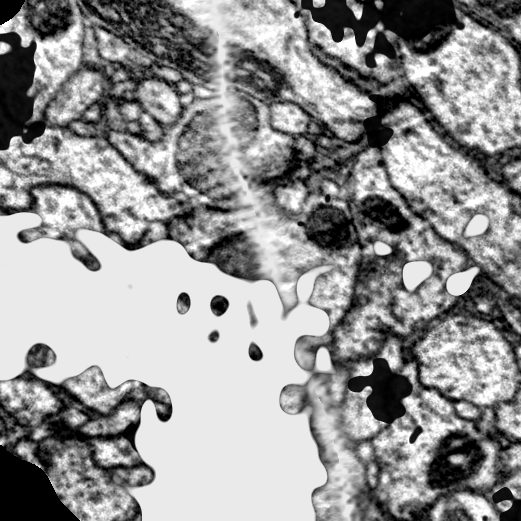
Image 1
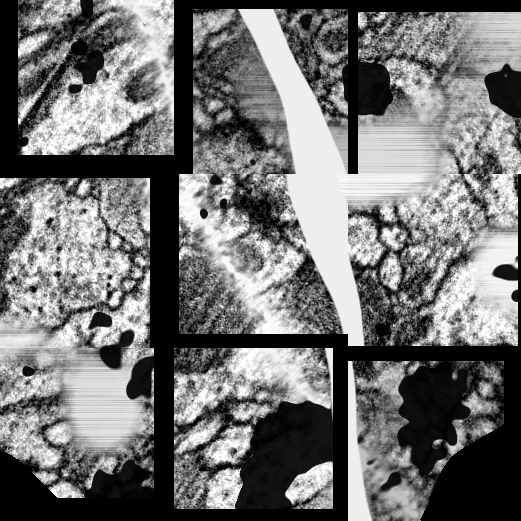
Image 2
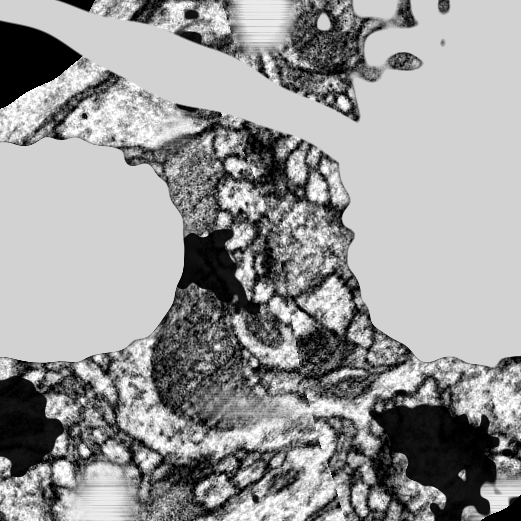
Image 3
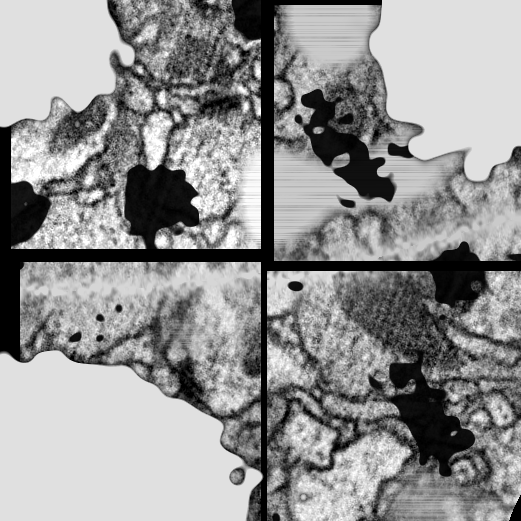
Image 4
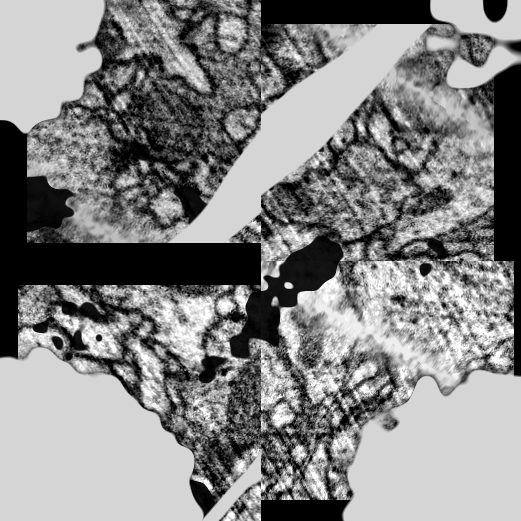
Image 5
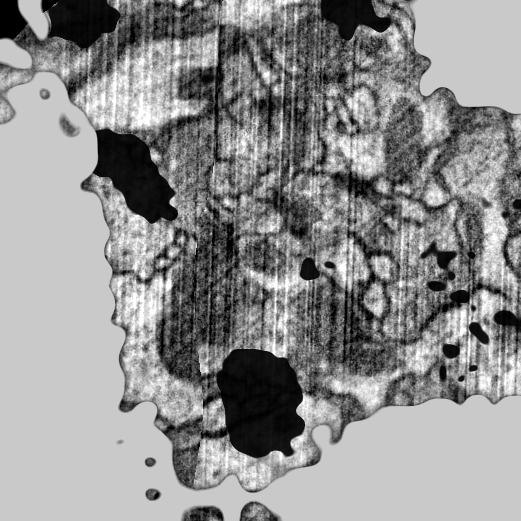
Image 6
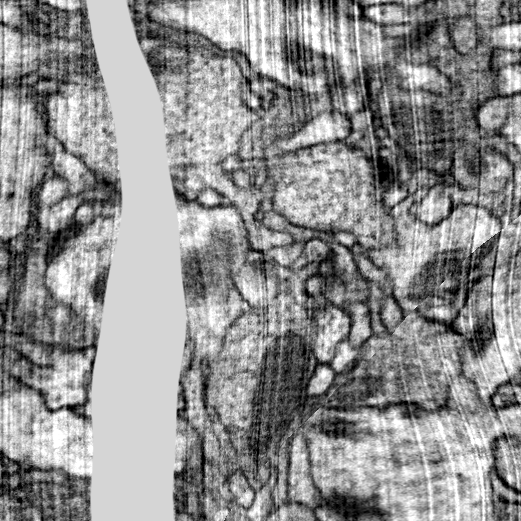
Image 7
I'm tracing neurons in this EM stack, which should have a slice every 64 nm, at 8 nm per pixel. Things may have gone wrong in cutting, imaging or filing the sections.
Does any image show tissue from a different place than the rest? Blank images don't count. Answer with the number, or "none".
1

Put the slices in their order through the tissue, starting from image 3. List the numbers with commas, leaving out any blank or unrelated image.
3, 6, 2, 5, 7, 4

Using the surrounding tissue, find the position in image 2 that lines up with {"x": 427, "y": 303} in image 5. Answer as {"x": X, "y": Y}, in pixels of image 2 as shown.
{"x": 32, "y": 268}

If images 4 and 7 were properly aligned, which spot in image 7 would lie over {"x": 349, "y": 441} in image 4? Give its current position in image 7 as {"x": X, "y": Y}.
{"x": 82, "y": 417}

